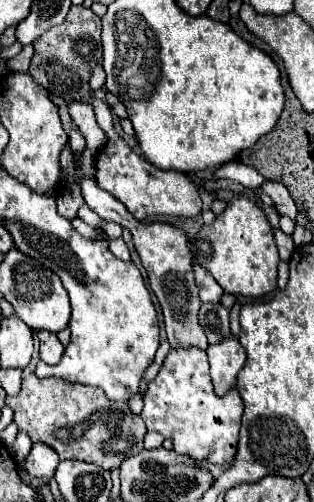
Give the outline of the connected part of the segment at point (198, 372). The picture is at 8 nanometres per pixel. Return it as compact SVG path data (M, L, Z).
M196 347L170 349L160 373L144 393L144 409L140 415L148 431L158 431L166 439L172 439L176 453L192 457L196 463L232 465L238 445L242 397L236 387L224 397L214 393L206 351Z

